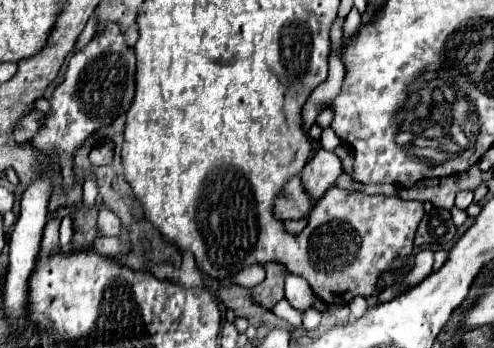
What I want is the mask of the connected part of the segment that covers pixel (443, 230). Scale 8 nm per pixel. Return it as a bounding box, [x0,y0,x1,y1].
[414,207,456,247]

